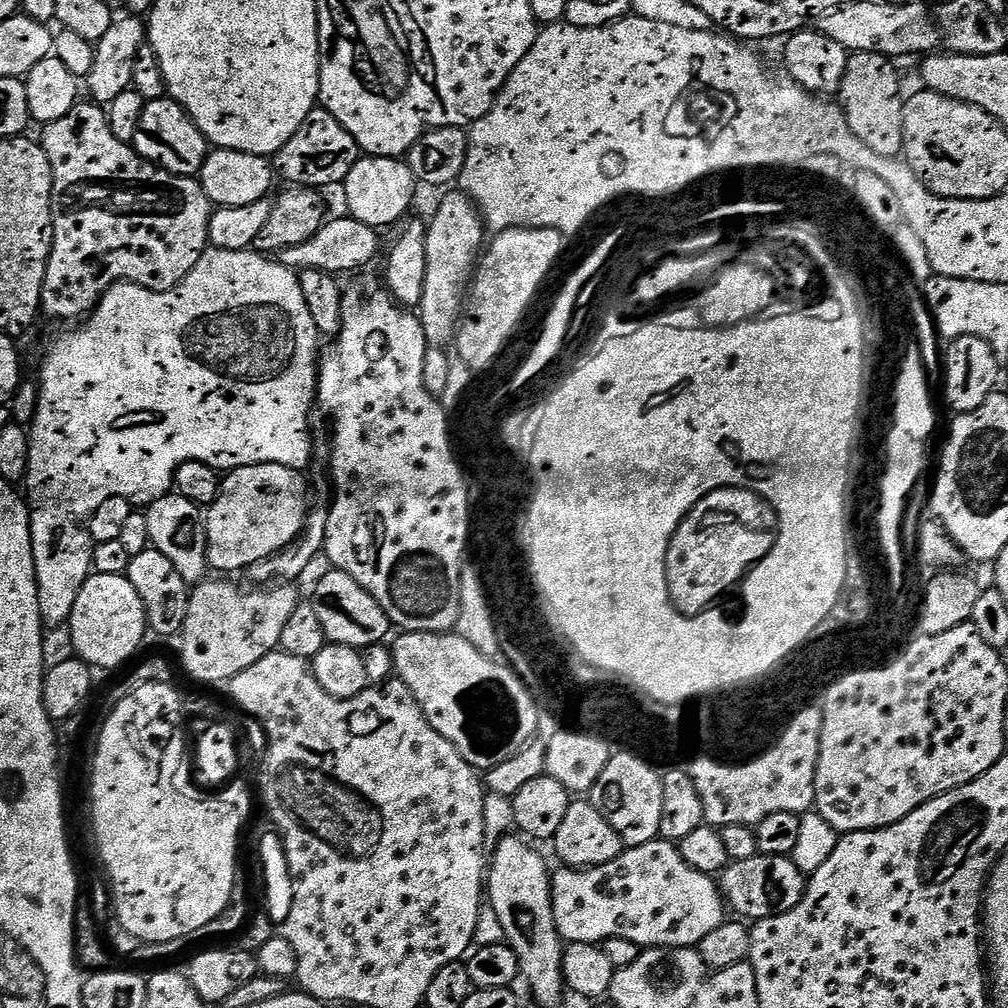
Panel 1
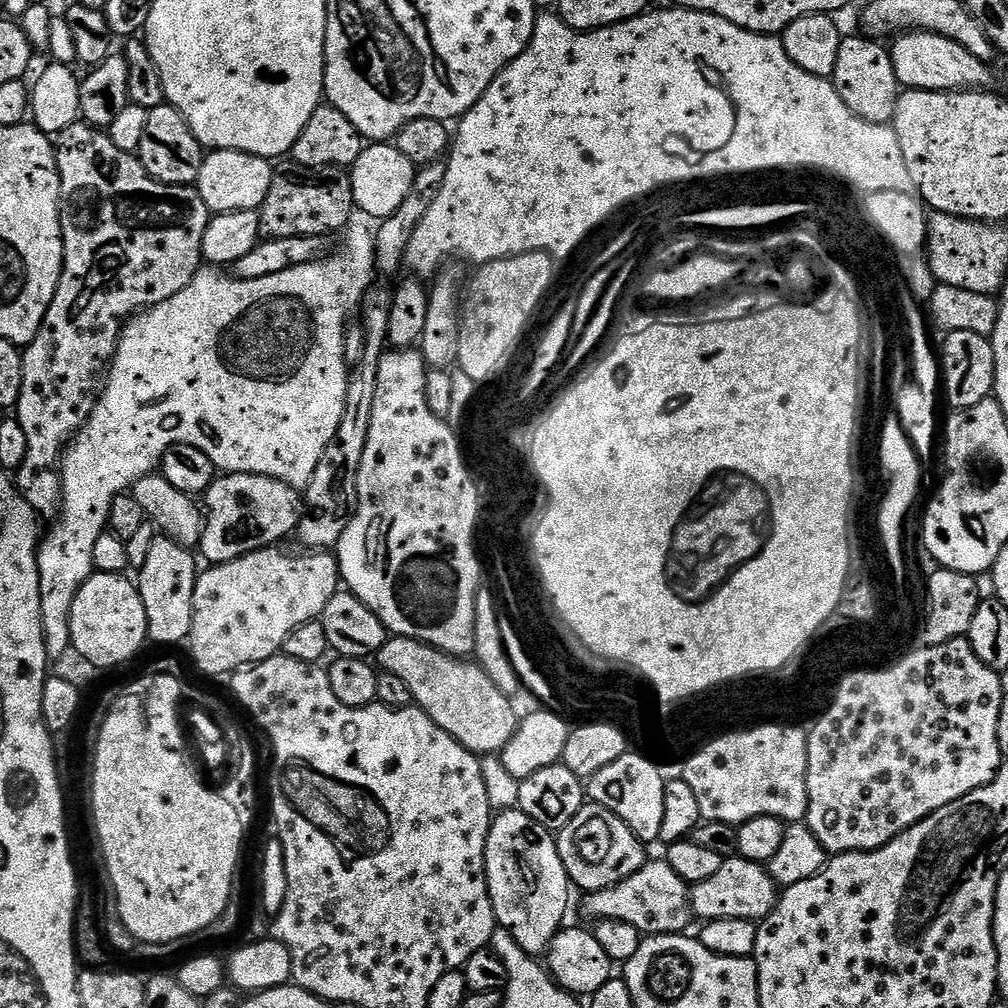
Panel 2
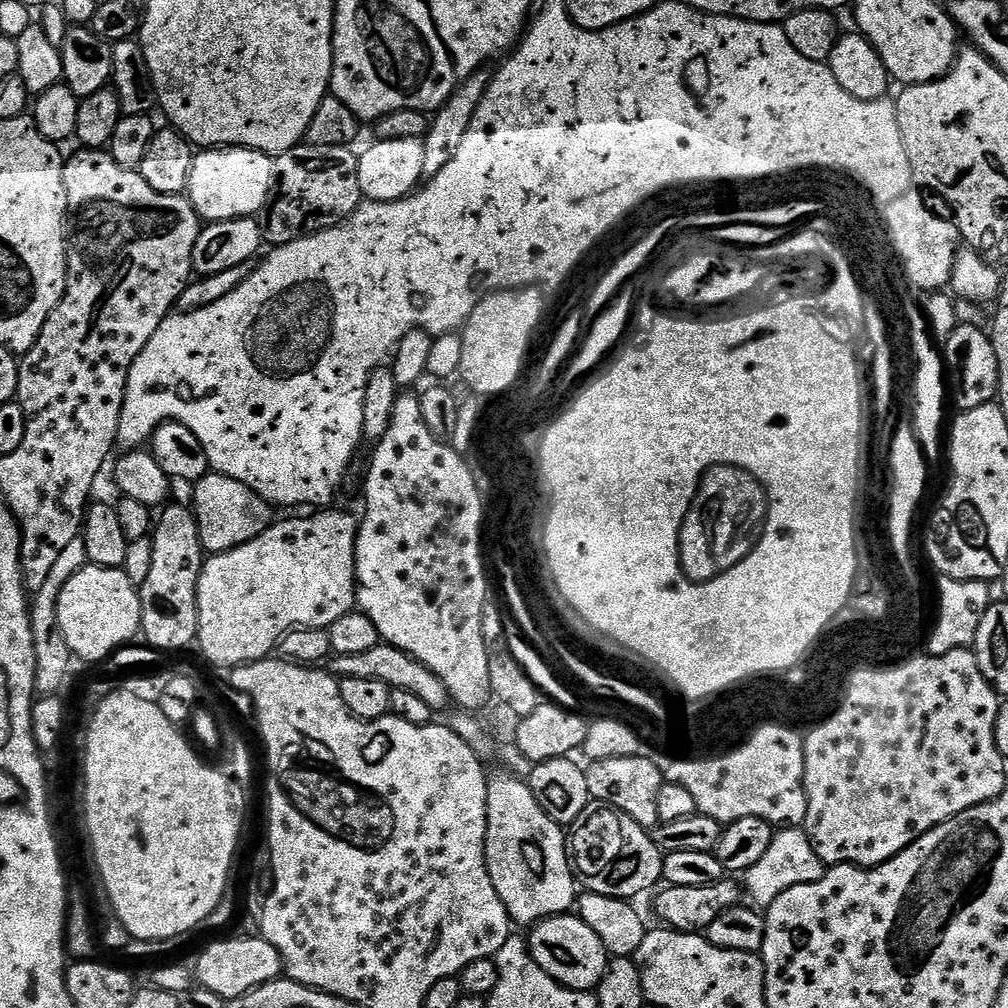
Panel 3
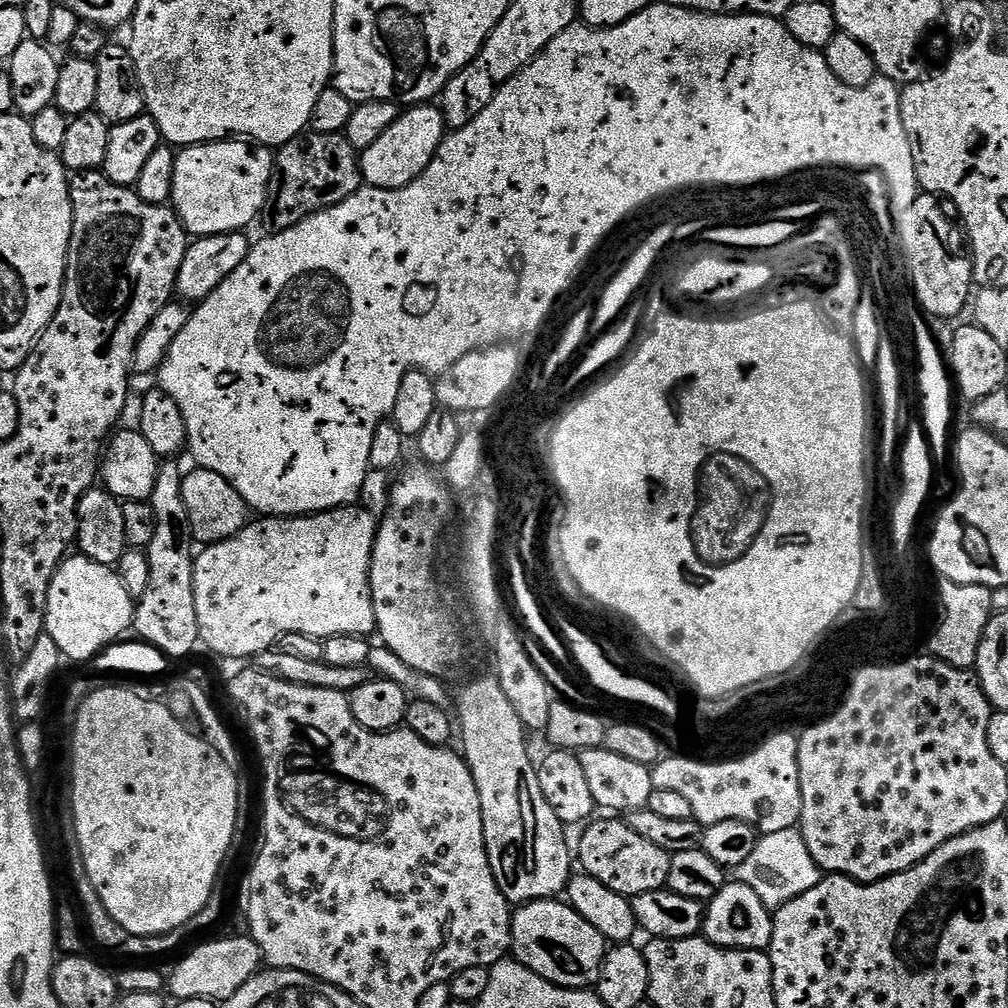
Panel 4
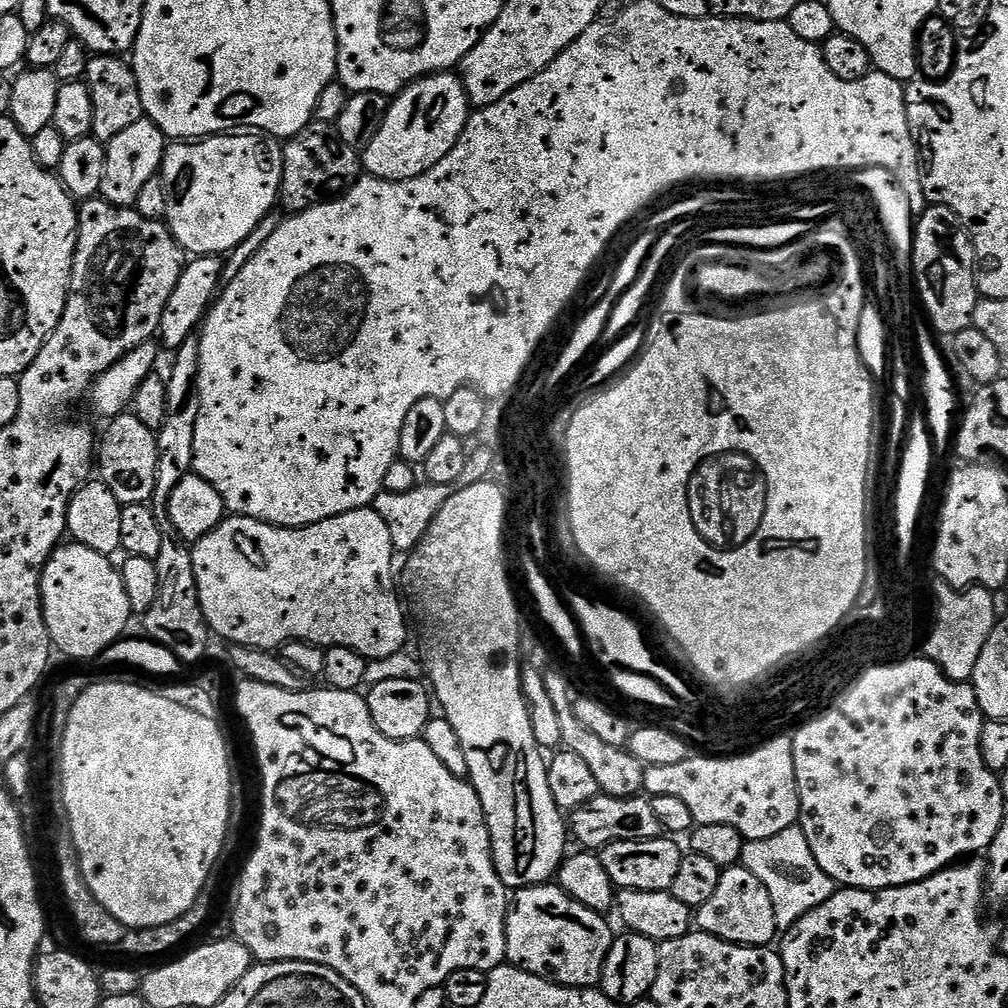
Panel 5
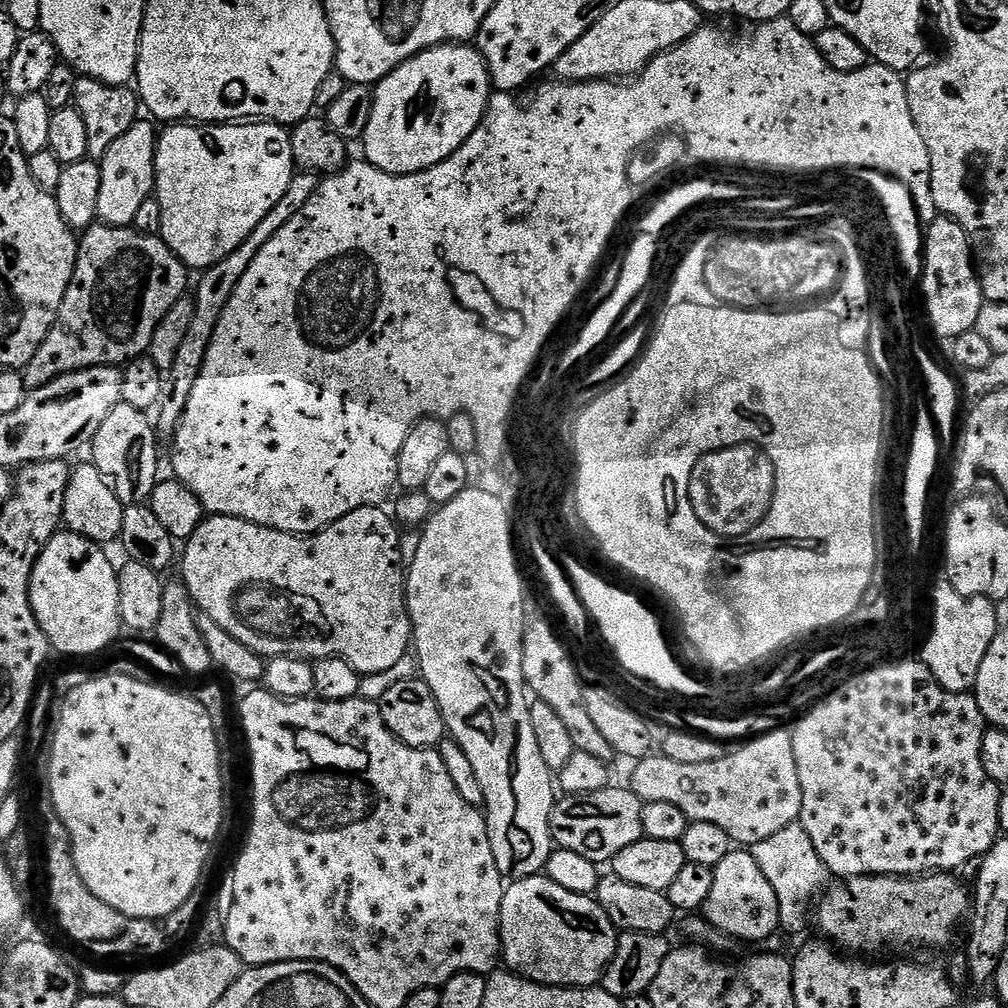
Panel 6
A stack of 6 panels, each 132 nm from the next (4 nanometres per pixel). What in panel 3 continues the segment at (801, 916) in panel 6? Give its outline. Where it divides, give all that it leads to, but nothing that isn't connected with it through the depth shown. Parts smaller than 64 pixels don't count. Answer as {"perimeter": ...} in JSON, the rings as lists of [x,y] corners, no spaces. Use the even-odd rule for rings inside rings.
{"perimeter":[[[803,827],[780,828],[775,833],[770,842],[770,847],[766,849],[766,854],[762,854],[761,860],[754,862],[750,870],[742,874],[742,888],[753,905],[757,909],[766,910],[775,900],[782,898],[786,890],[794,890],[794,886],[806,886],[810,882],[818,882],[824,876],[826,866],[822,858],[814,850],[810,842],[808,833]]]}

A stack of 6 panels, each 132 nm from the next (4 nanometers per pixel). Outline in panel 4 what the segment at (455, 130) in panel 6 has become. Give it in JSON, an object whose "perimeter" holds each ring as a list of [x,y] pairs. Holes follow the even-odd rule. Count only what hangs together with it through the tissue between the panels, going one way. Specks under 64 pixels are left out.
{"perimeter":[[[417,104],[396,119],[394,126],[364,152],[359,153],[360,174],[369,188],[401,188],[418,178],[430,166],[438,146],[444,141],[446,125],[439,107]]]}

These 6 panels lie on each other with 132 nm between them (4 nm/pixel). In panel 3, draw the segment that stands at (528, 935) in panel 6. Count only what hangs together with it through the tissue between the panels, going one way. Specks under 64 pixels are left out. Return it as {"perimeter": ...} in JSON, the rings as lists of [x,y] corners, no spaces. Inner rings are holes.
{"perimeter":[[[565,914],[552,916],[548,920],[542,920],[531,929],[532,937],[527,937],[528,951],[531,952],[534,962],[550,978],[554,978],[562,986],[566,986],[575,992],[592,992],[599,989],[600,979],[608,969],[609,954],[602,946],[598,934],[582,922],[579,915]]]}

